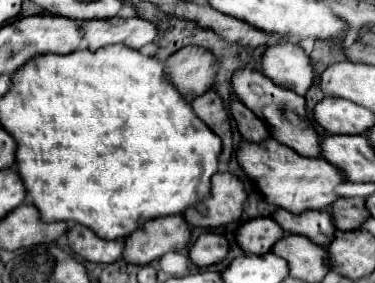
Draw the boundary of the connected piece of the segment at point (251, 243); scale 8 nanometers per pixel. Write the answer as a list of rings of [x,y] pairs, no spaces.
[[[253,218],[237,228],[237,242],[249,254],[267,254],[283,234],[283,228],[273,218]]]

